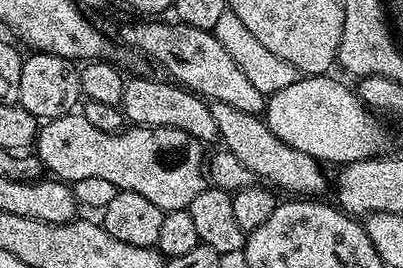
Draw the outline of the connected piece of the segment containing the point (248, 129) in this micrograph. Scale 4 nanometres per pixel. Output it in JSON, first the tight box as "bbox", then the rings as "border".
{"bbox":[208,100,330,195],"border":[[[209,100],[208,106],[210,115],[214,115],[214,124],[218,127],[218,138],[221,142],[224,141],[223,148],[232,153],[255,178],[274,187],[278,185],[290,192],[287,193],[290,195],[320,195],[327,185],[329,188],[330,177],[324,174],[325,166],[306,155],[306,151],[298,151],[298,147],[282,143],[282,139],[278,139],[278,135],[270,131],[263,116],[238,111],[238,107],[230,107],[230,103],[221,101]]]}

